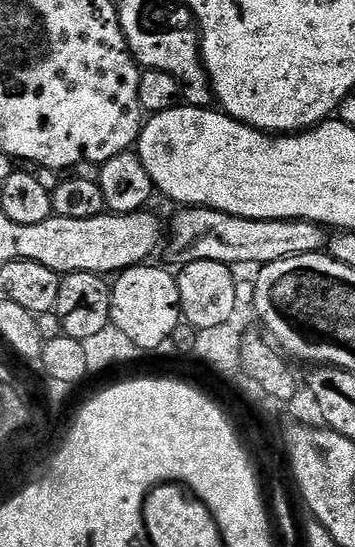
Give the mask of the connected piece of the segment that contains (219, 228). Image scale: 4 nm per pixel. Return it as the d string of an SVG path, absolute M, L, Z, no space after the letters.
M186 206L178 210L170 224L168 220L168 243L165 248L178 266L201 260L229 266L261 266L280 262L284 258L320 252L327 244L327 229L310 220L249 220L227 212L218 212L214 208Z

